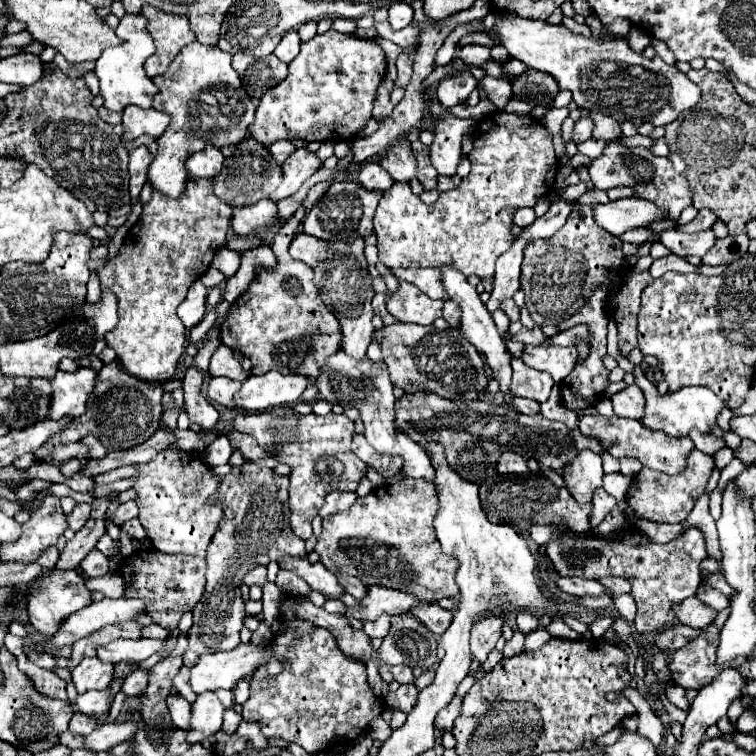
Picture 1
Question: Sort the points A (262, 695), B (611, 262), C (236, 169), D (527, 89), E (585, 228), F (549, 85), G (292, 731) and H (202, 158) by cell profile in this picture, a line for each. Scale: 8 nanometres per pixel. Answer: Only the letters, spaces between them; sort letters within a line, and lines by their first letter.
A G
B E
C
D F
H

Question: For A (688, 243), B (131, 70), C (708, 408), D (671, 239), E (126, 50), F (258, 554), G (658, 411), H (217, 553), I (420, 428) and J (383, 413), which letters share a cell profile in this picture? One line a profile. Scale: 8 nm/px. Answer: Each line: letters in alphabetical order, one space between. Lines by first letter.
A D
B E
C G
F H
I
J

